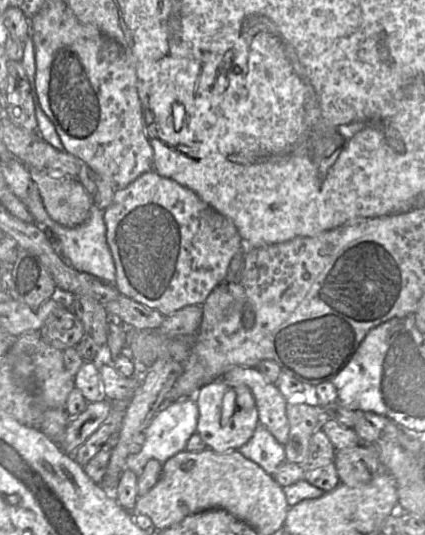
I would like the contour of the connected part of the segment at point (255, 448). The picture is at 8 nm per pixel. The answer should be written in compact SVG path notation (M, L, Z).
M258 424L250 440L237 451L270 475L286 461L284 445L280 444L262 424Z

